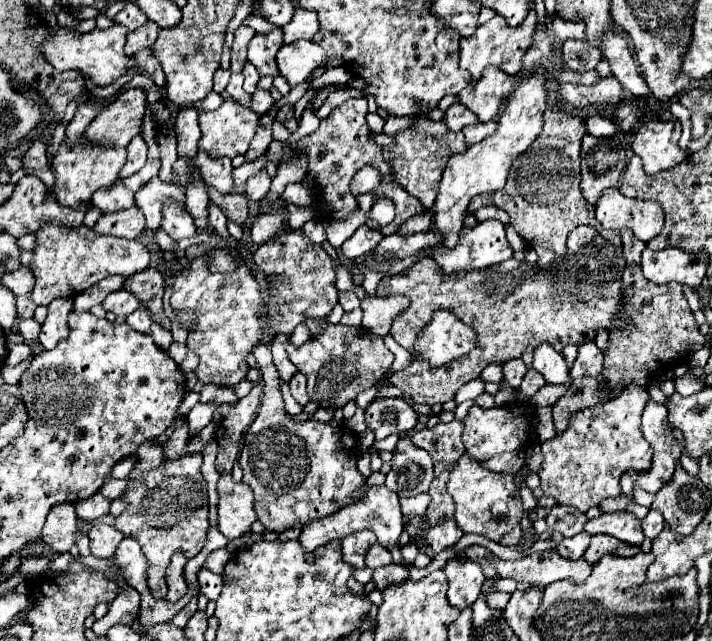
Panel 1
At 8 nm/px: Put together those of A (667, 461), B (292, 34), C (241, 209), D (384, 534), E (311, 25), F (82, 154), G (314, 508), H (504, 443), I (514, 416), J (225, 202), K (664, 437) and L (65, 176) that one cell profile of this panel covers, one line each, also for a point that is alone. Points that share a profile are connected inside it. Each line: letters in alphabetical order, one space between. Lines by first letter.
A K
B E
C J
D
F L
G
H I

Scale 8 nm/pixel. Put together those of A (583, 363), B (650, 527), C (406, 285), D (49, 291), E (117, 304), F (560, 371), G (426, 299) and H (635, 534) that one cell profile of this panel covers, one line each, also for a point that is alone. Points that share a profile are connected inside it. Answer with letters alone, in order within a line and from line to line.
A
B
C G
D
E
F
H

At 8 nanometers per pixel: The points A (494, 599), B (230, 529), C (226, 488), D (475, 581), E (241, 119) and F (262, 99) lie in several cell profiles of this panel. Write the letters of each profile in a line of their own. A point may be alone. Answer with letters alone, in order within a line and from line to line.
A
B C
D
E
F

